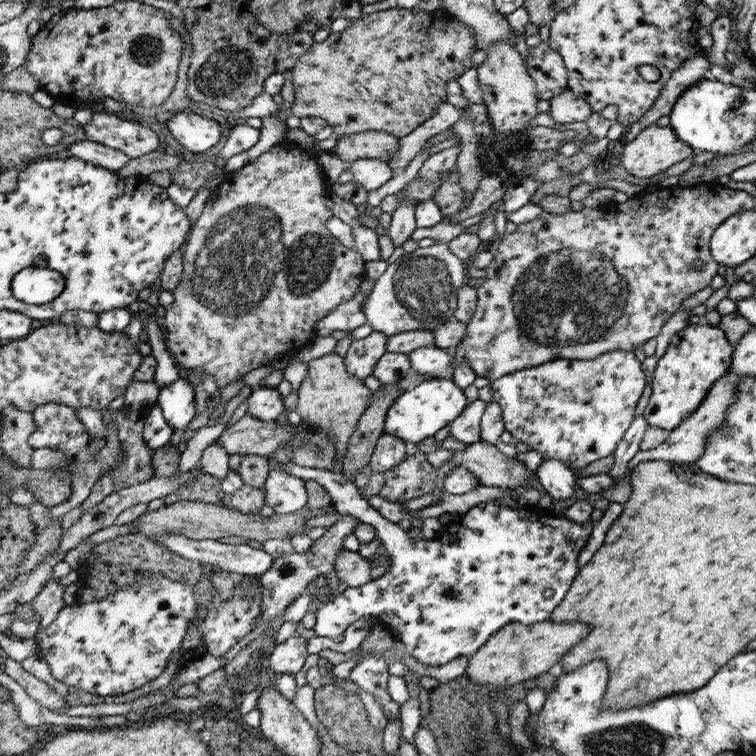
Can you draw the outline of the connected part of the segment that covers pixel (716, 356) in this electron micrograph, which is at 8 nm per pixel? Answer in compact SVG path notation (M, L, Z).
M691 324L676 332L654 370L652 396L643 414L648 426L672 432L696 413L707 398L710 386L728 372L733 347L718 326Z

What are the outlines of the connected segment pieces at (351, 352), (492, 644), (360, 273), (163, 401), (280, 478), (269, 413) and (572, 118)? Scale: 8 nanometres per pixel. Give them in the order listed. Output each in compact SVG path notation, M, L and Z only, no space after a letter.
M373 331L369 336L353 341L344 356L346 371L361 379L372 374L380 358L387 353L386 342L388 342L388 337L378 331Z
M545 621L534 624L512 623L503 626L490 636L490 640L468 656L468 666L464 672L466 678L478 685L517 684L538 677L543 672L556 671L558 660L578 644L592 630L592 625L580 621Z
M287 141L274 145L240 170L230 172L226 179L219 184L202 214L198 216L198 220L191 227L190 234L184 244L182 279L172 291L173 303L165 307L165 345L178 366L187 369L204 368L208 374L212 374L220 387L224 387L234 380L240 380L247 372L264 366L268 360L276 357L276 354L293 355L300 351L317 336L316 324L326 314L330 314L336 306L340 306L342 302L346 302L354 296L366 275L364 267L366 262L358 251L344 246L326 228L326 220L334 216L332 210L325 204L330 189L331 185L318 167L317 157L299 145Z
M178 378L174 383L164 387L156 402L173 430L186 429L197 415L197 403L194 387L186 378Z
M272 465L264 485L264 501L278 514L294 513L307 506L305 480L281 472Z
M260 386L253 388L248 404L247 414L259 420L276 420L285 411L284 397L278 392L277 387Z
M569 88L549 101L551 104L549 114L554 118L554 122L560 124L584 122L593 113L590 104L586 100L578 98Z

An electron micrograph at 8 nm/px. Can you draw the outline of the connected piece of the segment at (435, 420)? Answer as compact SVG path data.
M427 379L408 388L397 398L388 410L385 421L385 434L398 436L411 447L434 437L442 428L449 426L468 406L464 389L458 387L453 379Z

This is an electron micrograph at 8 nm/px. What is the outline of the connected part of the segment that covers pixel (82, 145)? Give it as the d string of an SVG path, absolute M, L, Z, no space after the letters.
M87 138L84 141L78 141L70 145L65 156L78 158L99 165L100 168L107 168L110 170L120 170L128 164L129 156L104 144L92 142Z

